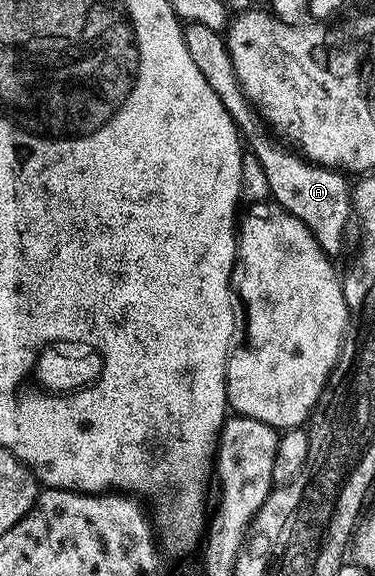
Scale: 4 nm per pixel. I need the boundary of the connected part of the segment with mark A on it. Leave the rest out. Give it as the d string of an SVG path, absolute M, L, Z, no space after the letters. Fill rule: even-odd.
M185 23L184 41L186 48L190 50L190 58L194 58L194 66L202 70L202 78L210 82L210 90L218 94L222 106L226 106L226 110L236 121L243 139L252 143L249 144L250 150L256 154L258 162L262 162L262 170L266 170L271 199L284 211L297 216L312 231L312 237L320 243L322 251L328 253L329 257L336 258L344 248L344 231L348 228L348 219L353 219L354 216L354 192L350 184L348 188L349 177L335 167L305 158L299 151L287 152L282 145L275 144L268 137L267 130L260 125L261 117L244 95L244 87L240 84L232 55L228 52L228 41L221 33L210 30L210 26Z

